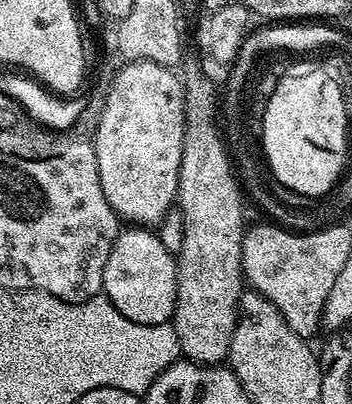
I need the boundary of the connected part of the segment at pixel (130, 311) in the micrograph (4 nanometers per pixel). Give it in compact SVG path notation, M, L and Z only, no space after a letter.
M126 227L114 240L108 263L104 263L102 293L132 323L164 325L173 318L178 267L175 254L164 247L157 232L146 227Z

